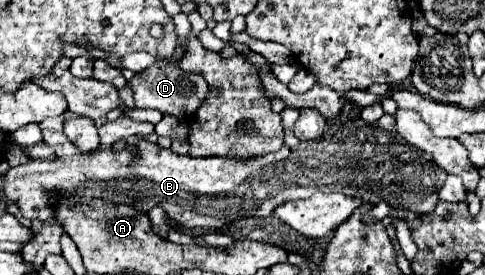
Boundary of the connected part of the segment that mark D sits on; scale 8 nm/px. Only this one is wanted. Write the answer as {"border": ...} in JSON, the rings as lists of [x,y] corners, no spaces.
{"border":[[[154,65],[142,73],[136,73],[128,83],[132,85],[136,107],[158,109],[160,113],[172,113],[176,117],[186,117],[186,115],[190,117],[202,105],[208,91],[208,83],[204,81],[202,75],[184,73],[176,65],[166,65],[166,67]]]}

